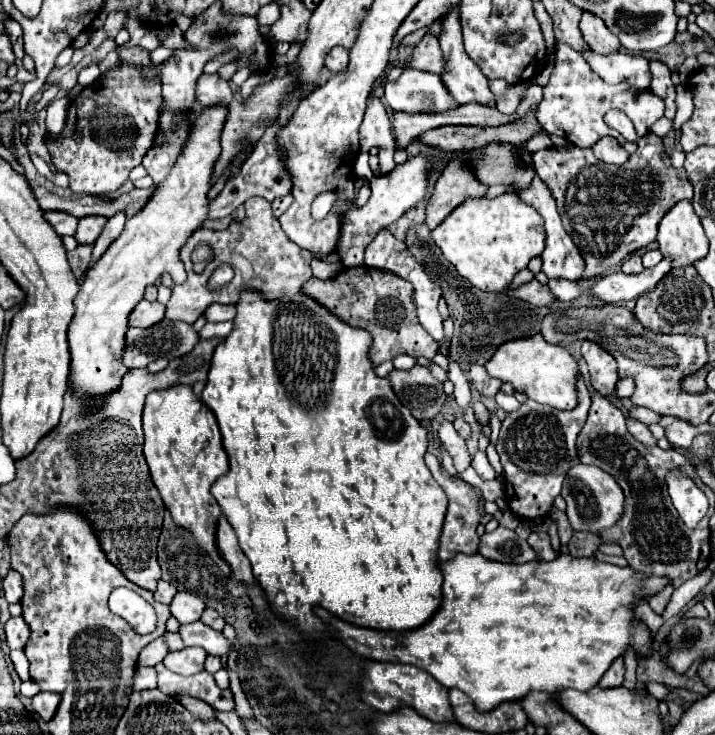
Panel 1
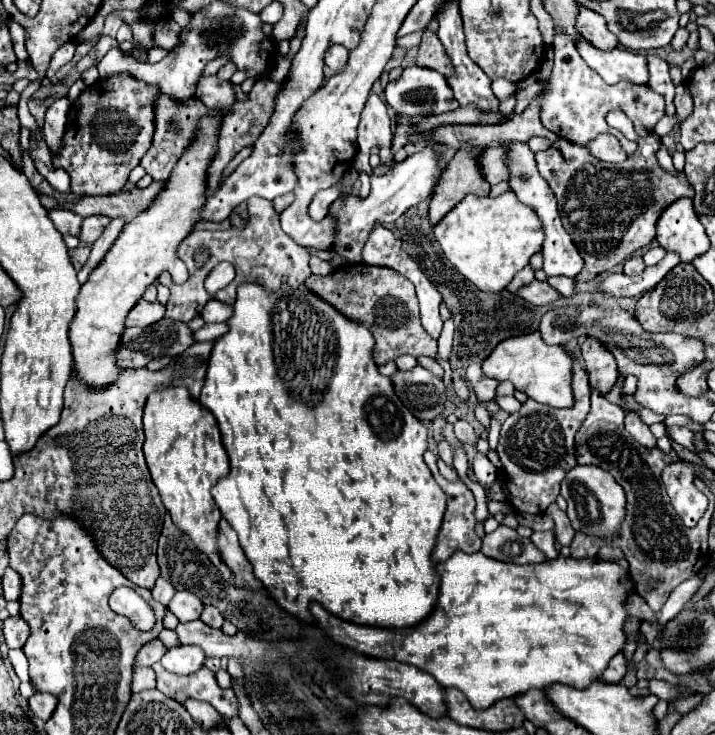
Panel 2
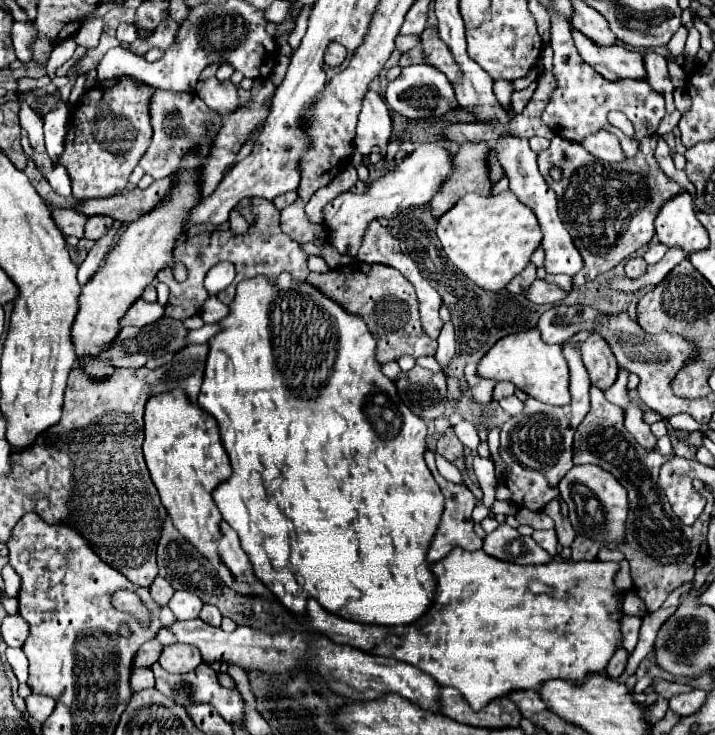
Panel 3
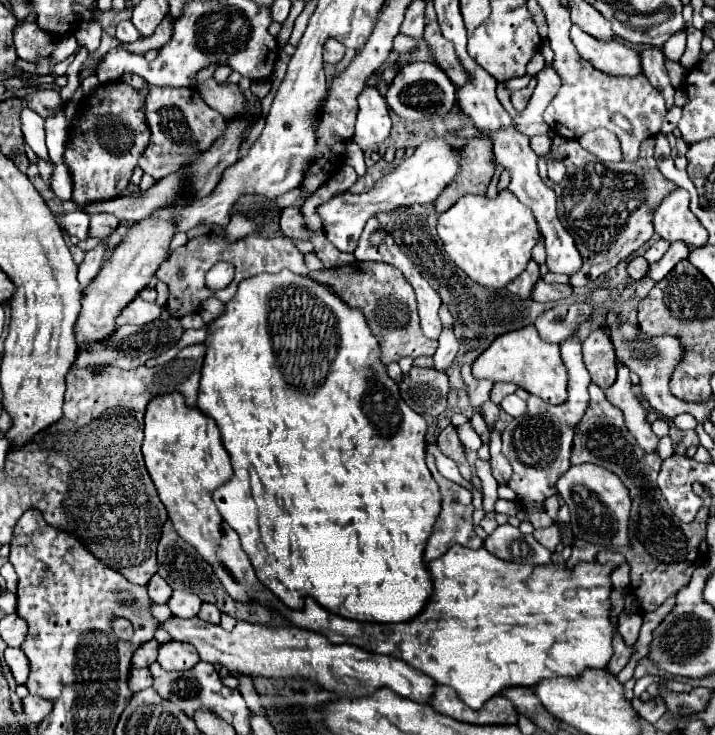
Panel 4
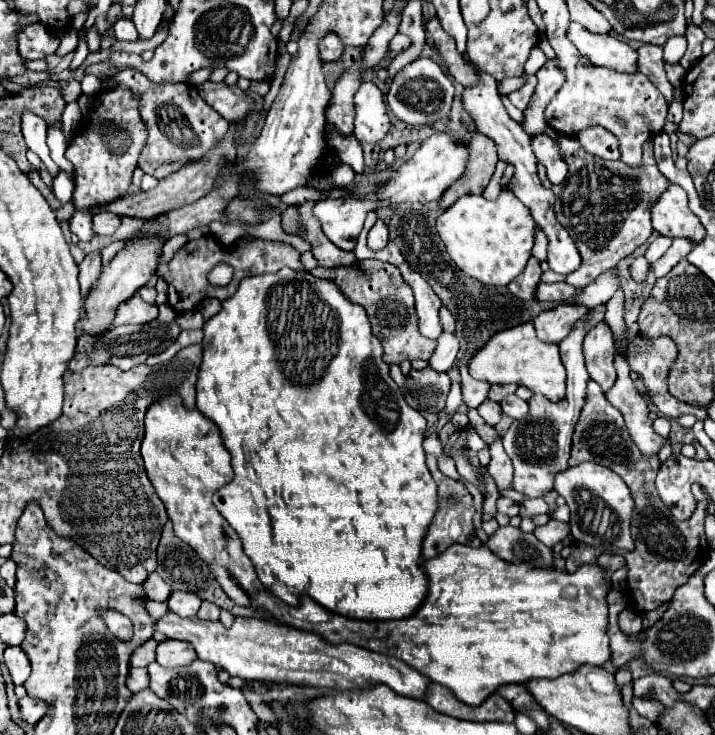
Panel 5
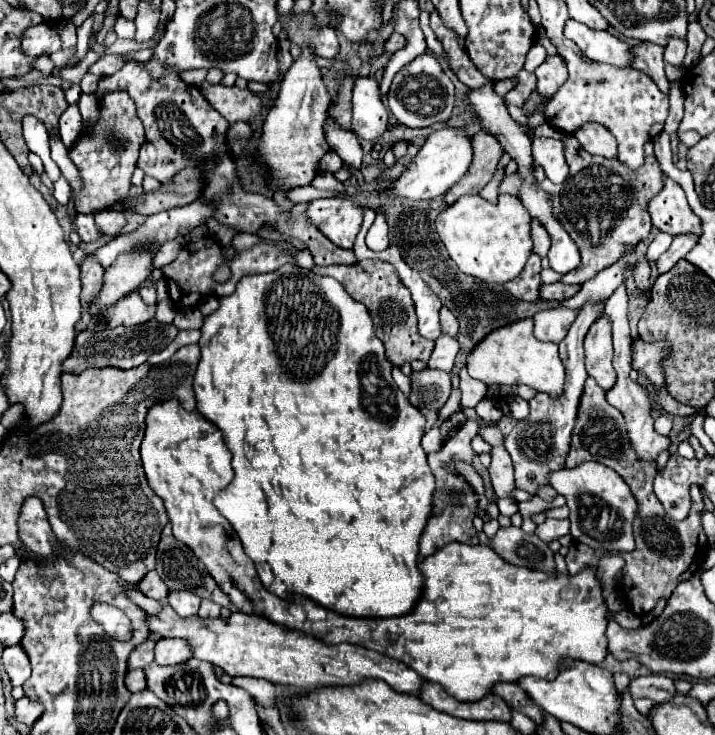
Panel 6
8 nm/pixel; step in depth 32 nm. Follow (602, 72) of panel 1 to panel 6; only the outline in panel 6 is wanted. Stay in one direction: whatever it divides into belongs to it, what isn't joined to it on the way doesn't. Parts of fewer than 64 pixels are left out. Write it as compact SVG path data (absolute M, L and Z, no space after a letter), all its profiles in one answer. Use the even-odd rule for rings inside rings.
M568 20L564 26L564 36L574 40L584 56L614 64L614 66L630 66L630 46L612 36L608 30L596 32L596 28L588 28L586 24L580 24L576 20Z

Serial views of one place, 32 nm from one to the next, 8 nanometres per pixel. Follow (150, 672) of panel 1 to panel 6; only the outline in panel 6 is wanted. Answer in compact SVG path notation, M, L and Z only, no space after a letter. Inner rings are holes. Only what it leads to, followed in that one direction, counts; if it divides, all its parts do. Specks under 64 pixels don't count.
M129 670L125 677L125 685L130 692L138 692L146 686L142 670Z

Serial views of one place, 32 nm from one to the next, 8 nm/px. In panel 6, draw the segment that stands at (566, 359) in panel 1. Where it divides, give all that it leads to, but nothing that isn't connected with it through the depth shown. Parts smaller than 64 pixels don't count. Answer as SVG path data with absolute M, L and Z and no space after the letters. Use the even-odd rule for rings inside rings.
M516 320L516 324L506 324L504 328L496 328L476 344L468 354L468 374L480 382L484 382L488 388L502 386L502 384L528 384L536 388L538 392L548 392L552 396L558 396L564 386L564 366L558 358L558 346L552 342L540 342L532 334L532 320Z

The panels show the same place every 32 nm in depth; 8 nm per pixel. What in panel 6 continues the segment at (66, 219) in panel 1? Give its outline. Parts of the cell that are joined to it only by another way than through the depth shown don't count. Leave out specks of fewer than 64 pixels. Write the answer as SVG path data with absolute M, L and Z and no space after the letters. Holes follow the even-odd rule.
M78 214L78 218L76 218L76 230L78 230L82 242L94 242L94 240L102 238L100 230L98 230L96 224L94 224L94 216Z

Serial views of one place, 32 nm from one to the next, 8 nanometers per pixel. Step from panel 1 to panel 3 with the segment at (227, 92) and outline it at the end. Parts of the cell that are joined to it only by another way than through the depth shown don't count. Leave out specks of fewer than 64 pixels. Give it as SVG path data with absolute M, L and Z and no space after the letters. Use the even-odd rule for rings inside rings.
M216 78L202 80L196 86L196 94L206 102L208 108L216 110L222 116L232 114L240 106L238 90L236 90L236 86L230 80L222 82L222 84Z

